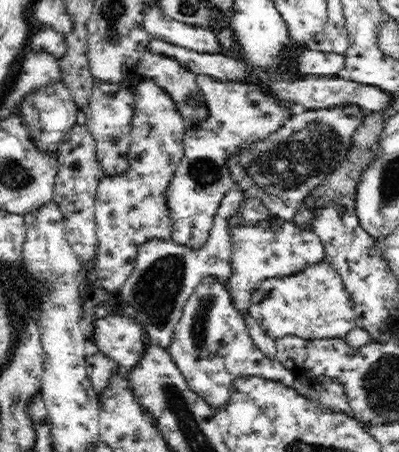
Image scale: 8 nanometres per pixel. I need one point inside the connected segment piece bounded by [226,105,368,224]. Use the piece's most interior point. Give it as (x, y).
(281, 170)

